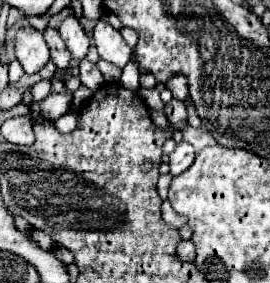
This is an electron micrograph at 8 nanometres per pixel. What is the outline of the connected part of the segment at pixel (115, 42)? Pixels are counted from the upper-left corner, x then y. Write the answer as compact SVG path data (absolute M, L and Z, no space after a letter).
M99 20L93 30L93 40L99 50L99 58L123 68L133 58L133 48L121 38L119 30L109 26L107 22Z

